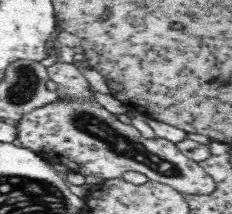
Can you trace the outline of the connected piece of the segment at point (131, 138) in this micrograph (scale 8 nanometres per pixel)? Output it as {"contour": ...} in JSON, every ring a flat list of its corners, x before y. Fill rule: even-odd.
{"contour":[[56,61,47,68,49,77,57,82,58,100,46,104,45,106,34,108,32,112,24,114,22,120,18,120,16,125,20,129,17,142,20,146,33,150,49,161,56,161,66,164,72,171,81,175,100,176,100,178,114,179,121,178,124,172,136,170,136,172,146,175,150,181,155,181,168,187,174,188,177,192,186,195,208,195,216,189,215,180,212,179,200,166,198,161,188,158,177,149,174,142,165,138,157,141,150,141,142,137,138,130,132,125,122,123,115,114,112,114,101,107,90,95,86,86,88,81,78,67,73,63]]}

